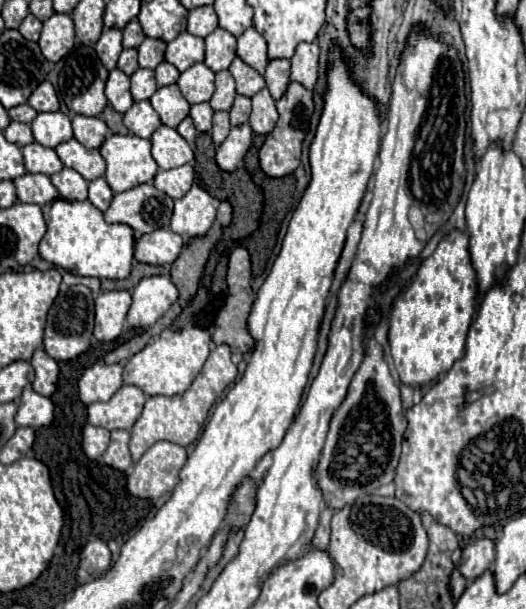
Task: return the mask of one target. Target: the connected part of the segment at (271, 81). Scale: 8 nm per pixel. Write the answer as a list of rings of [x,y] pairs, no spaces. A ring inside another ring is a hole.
[[[284,58],[270,60],[264,80],[266,80],[266,88],[270,90],[272,98],[280,100],[290,84],[290,60],[284,60]]]

